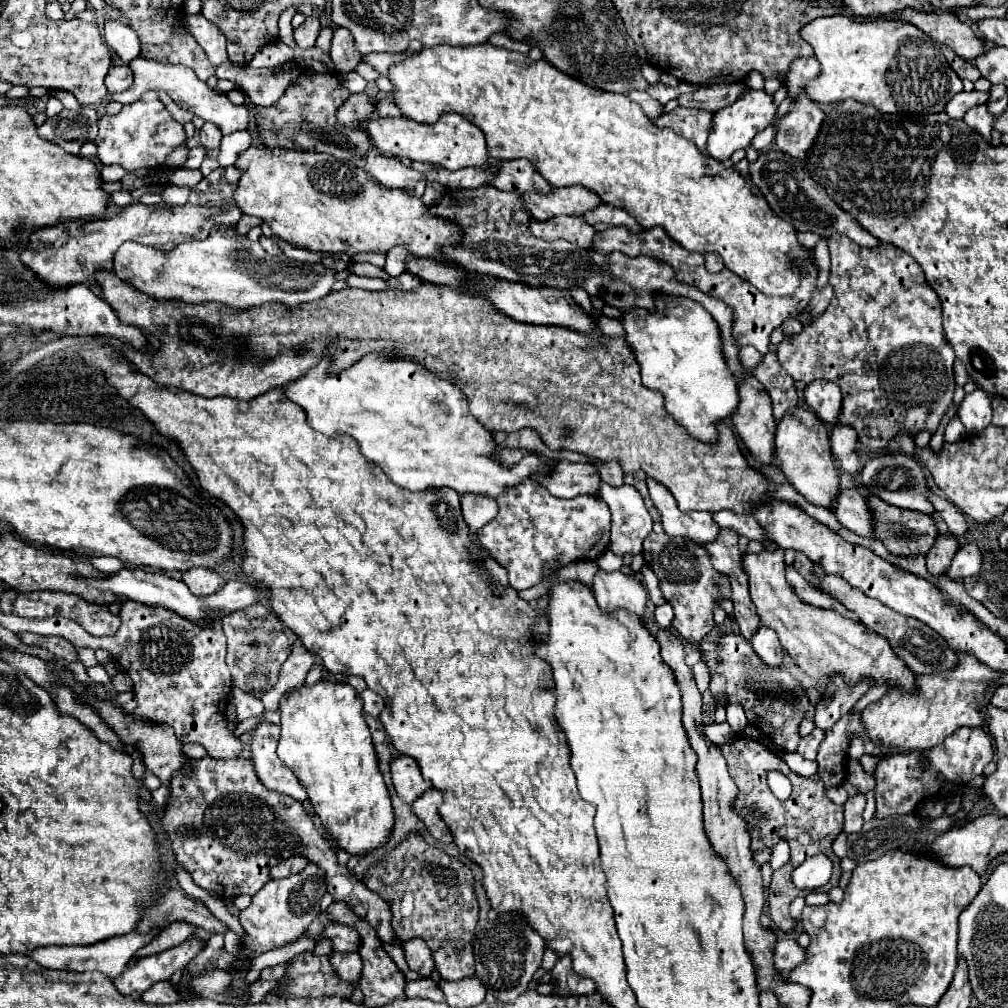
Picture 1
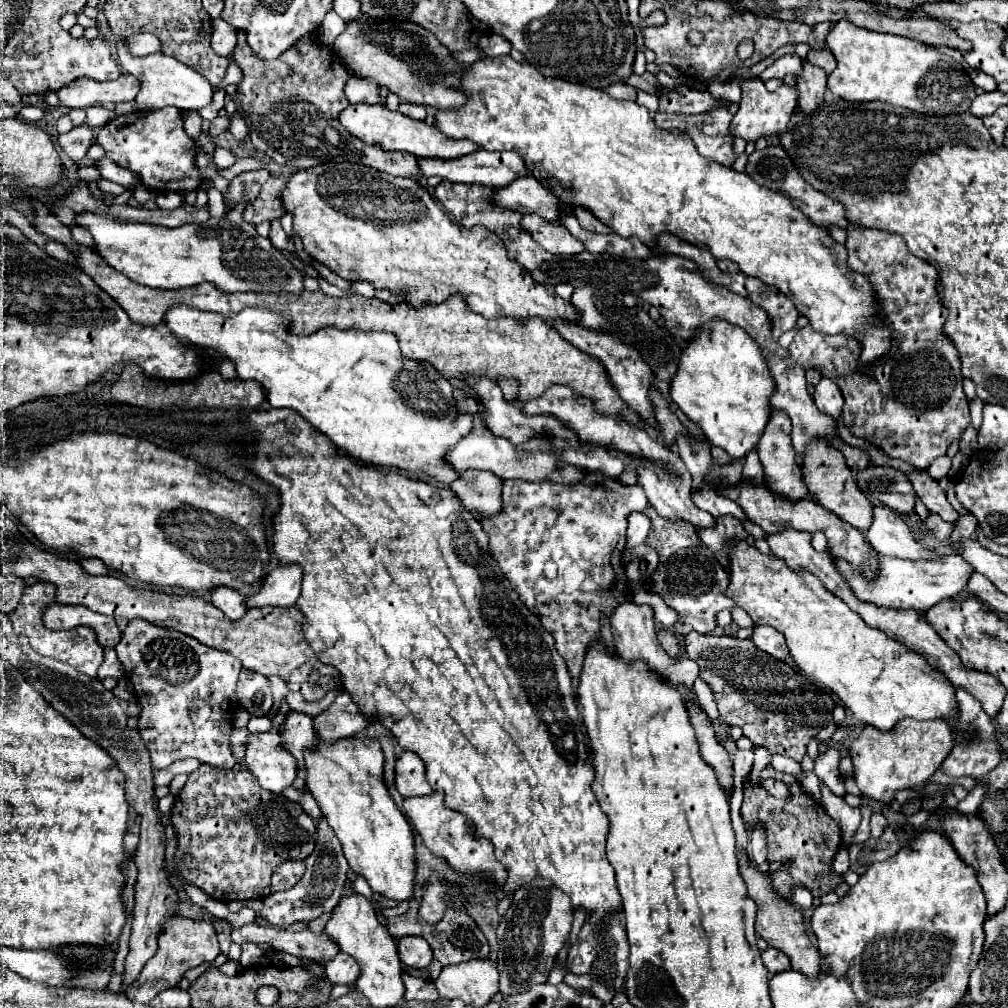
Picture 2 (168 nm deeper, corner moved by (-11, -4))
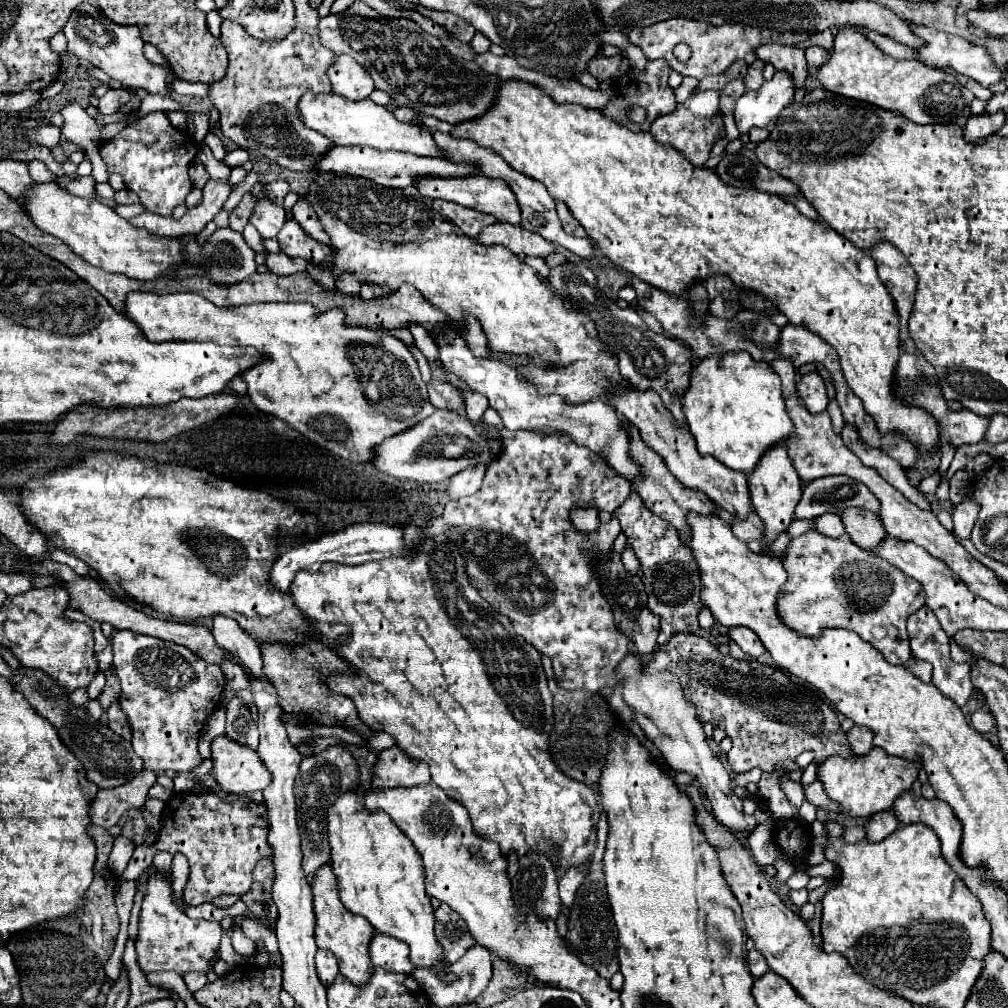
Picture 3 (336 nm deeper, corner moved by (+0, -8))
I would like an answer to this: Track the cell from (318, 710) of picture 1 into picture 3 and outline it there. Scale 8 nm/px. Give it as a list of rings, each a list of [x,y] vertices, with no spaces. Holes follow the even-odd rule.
[[[353,788],[345,794],[341,794],[335,804],[327,810],[327,830],[329,830],[329,844],[331,844],[331,868],[339,880],[339,896],[349,912],[355,912],[359,916],[365,916],[371,926],[381,932],[395,936],[409,944],[411,948],[411,960],[415,966],[439,966],[443,952],[439,942],[435,940],[435,916],[431,902],[425,894],[423,886],[423,868],[421,858],[409,838],[393,826],[393,820],[385,816],[385,812],[369,812],[365,808],[365,790]]]

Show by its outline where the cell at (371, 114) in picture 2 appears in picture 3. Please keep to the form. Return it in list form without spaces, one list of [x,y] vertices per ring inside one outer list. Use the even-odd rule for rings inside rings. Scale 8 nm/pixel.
[[[307,92],[299,102],[299,112],[305,120],[305,126],[321,132],[337,146],[367,146],[375,150],[411,152],[417,156],[445,156],[445,152],[435,144],[433,134],[429,130],[423,130],[417,124],[403,124],[395,120],[385,106],[379,106],[369,98],[351,102],[337,94],[313,96],[313,92]]]

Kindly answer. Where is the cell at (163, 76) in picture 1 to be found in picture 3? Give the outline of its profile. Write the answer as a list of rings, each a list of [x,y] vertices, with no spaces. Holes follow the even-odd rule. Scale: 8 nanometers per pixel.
[[[85,4],[85,12],[79,12],[79,18],[71,18],[63,32],[69,40],[67,48],[75,52],[81,60],[89,60],[93,66],[101,68],[111,80],[119,82],[125,88],[143,88],[149,94],[169,96],[167,76],[171,74],[171,70],[169,66],[157,66],[143,56],[139,28],[113,24],[111,20],[105,20],[105,16],[101,16],[99,8]]]

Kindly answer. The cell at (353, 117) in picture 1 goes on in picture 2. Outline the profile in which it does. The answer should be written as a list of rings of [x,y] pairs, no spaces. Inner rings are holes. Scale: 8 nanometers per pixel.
[[[350,76],[346,88],[346,98],[350,104],[356,102],[366,102],[366,104],[380,104],[382,98],[378,94],[378,84],[374,80],[364,80],[362,76]]]

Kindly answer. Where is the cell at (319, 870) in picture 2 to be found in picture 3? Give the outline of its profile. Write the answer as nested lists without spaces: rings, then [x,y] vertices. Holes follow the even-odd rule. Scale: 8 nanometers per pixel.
[[[331,746],[319,754],[305,756],[299,768],[299,774],[295,778],[295,796],[297,796],[297,820],[299,820],[299,832],[301,832],[301,852],[303,852],[303,862],[301,868],[305,872],[305,880],[309,886],[315,882],[317,870],[327,866],[331,860],[331,848],[327,842],[327,808],[333,804],[333,800],[351,788],[357,788],[357,766],[353,766],[351,774],[351,764],[355,764],[353,756],[341,748],[341,746]]]

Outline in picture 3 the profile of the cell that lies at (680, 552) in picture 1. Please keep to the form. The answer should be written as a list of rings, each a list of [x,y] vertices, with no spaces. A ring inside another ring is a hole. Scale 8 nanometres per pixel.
[[[631,492],[629,497],[612,514],[619,520],[621,530],[627,536],[629,546],[637,554],[643,570],[643,584],[647,592],[647,606],[661,618],[659,644],[665,644],[677,632],[697,632],[699,622],[697,616],[701,612],[701,578],[699,568],[693,560],[693,554],[687,546],[683,546],[679,532],[659,516],[655,516],[643,502],[637,492]],[[687,582],[685,590],[677,590],[679,584]],[[675,590],[675,592],[673,592]]]

